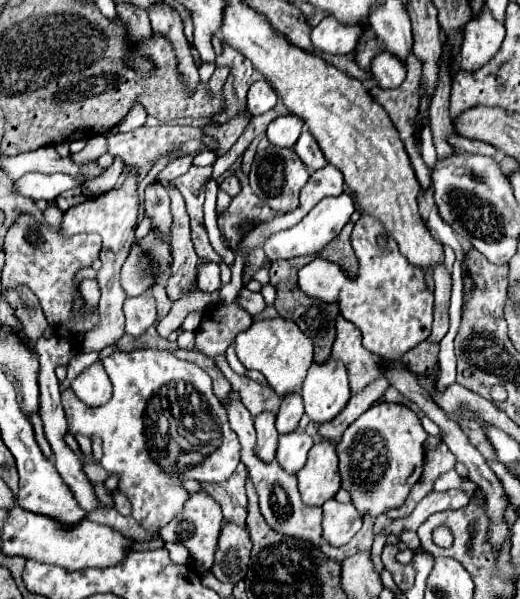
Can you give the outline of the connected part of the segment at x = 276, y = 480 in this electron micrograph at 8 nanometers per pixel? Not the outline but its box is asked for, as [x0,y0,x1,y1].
[226,393,322,545]

